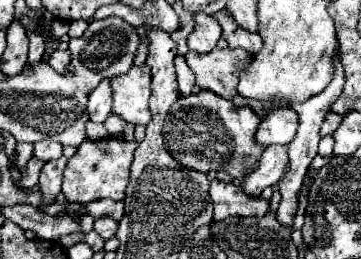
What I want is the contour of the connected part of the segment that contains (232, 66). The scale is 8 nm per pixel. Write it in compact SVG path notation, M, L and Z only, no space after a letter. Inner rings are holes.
M212 49L210 53L186 53L186 63L196 75L200 89L218 93L220 97L232 99L238 95L238 75L250 63L250 53L244 49Z

